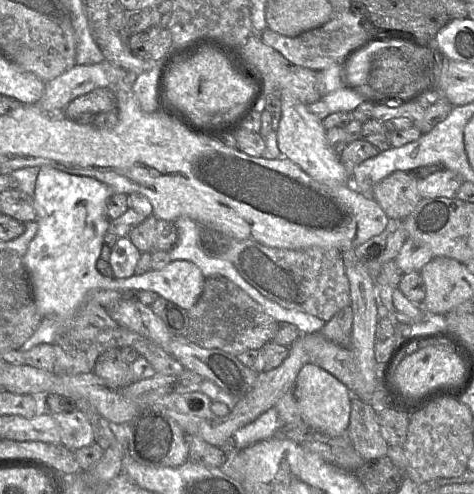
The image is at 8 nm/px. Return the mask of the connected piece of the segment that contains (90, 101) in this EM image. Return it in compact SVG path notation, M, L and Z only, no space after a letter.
M109 87L97 88L73 99L64 109L67 118L74 119L81 114L98 115L115 109L115 94Z

